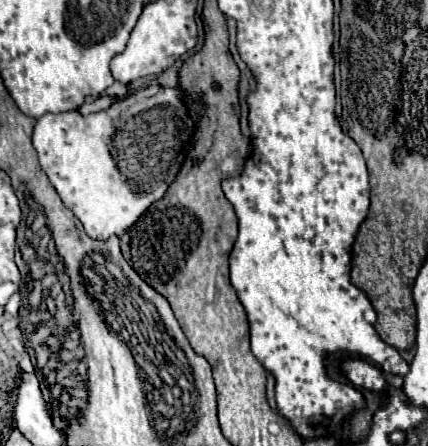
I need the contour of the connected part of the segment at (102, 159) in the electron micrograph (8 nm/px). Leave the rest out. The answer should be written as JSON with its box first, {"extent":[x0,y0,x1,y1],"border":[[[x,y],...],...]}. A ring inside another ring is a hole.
{"extent":[33,84,197,240],"border":[[[153,84],[117,100],[111,108],[97,114],[83,116],[79,110],[73,110],[41,116],[35,124],[33,146],[39,154],[41,168],[49,176],[63,204],[81,220],[85,232],[95,240],[107,240],[111,234],[121,236],[167,192],[181,170],[181,160],[185,162],[195,130],[197,124],[189,116],[183,90]]]}

